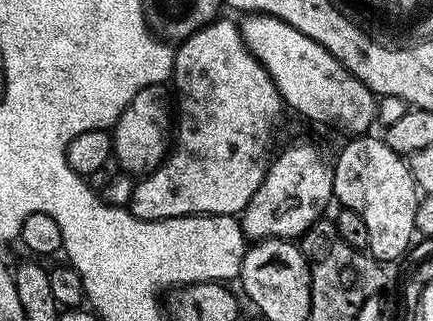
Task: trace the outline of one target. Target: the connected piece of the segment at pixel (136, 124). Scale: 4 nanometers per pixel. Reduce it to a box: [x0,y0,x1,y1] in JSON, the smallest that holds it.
[111,85,172,176]

